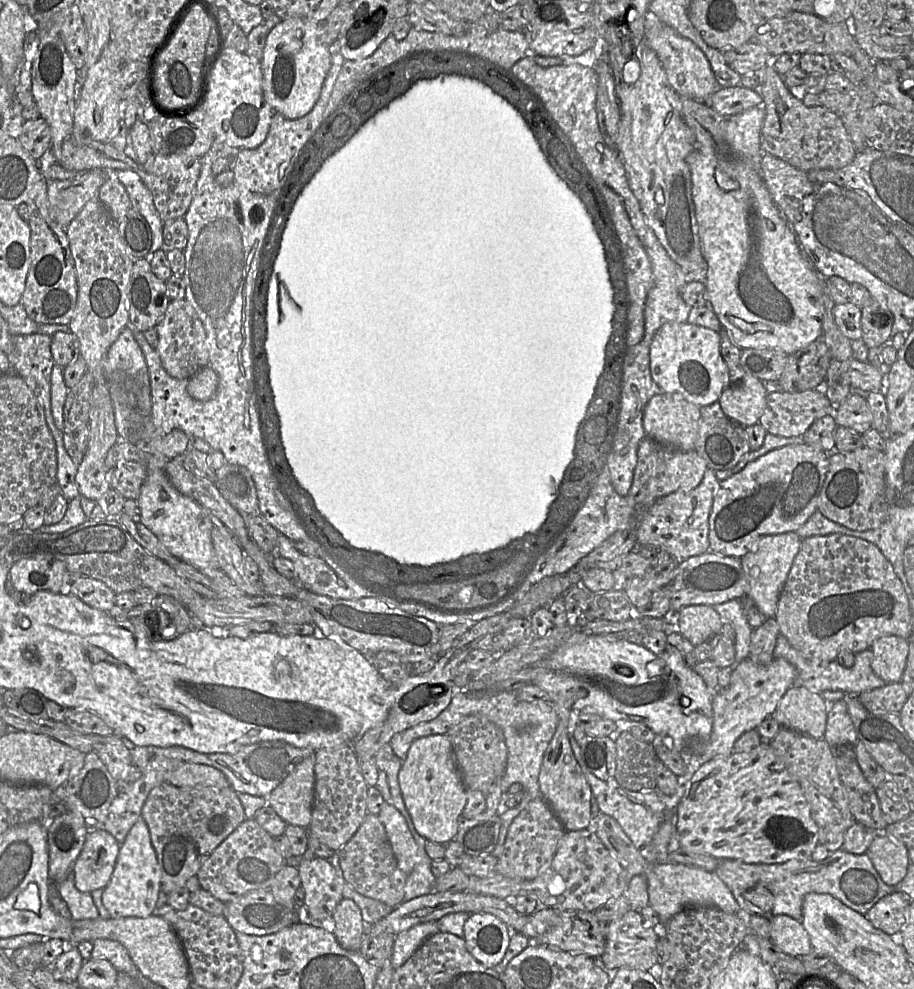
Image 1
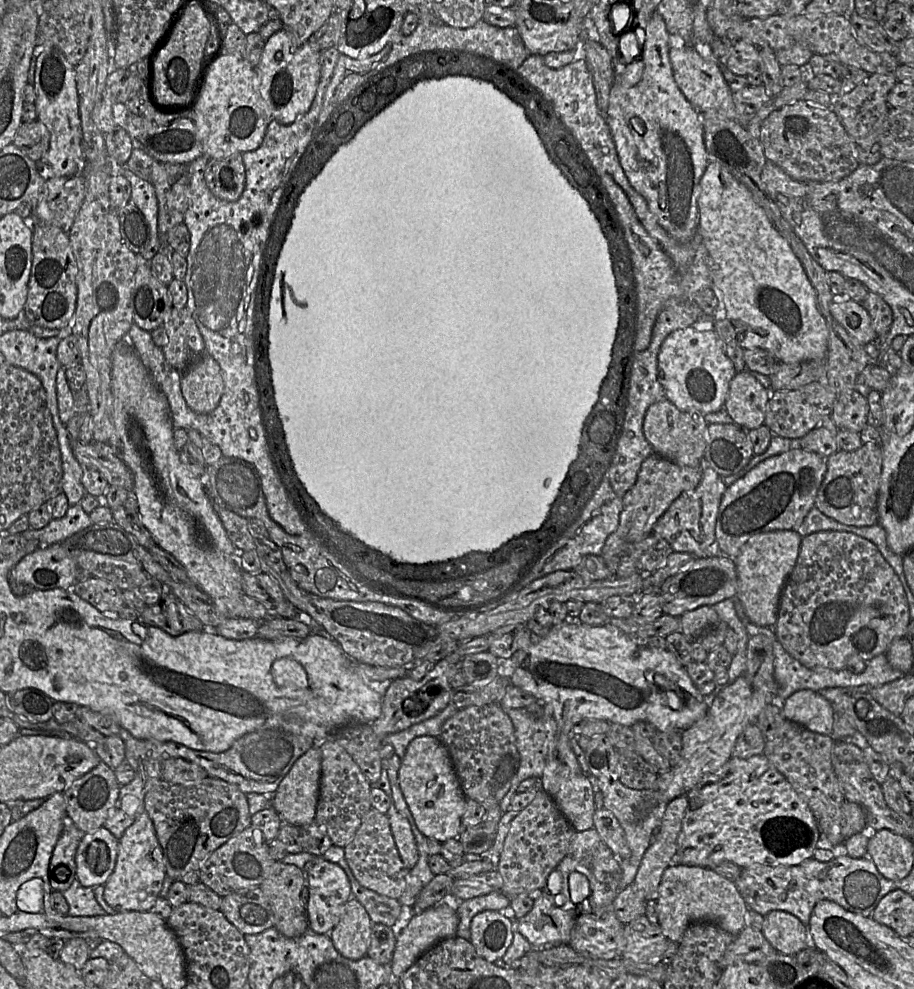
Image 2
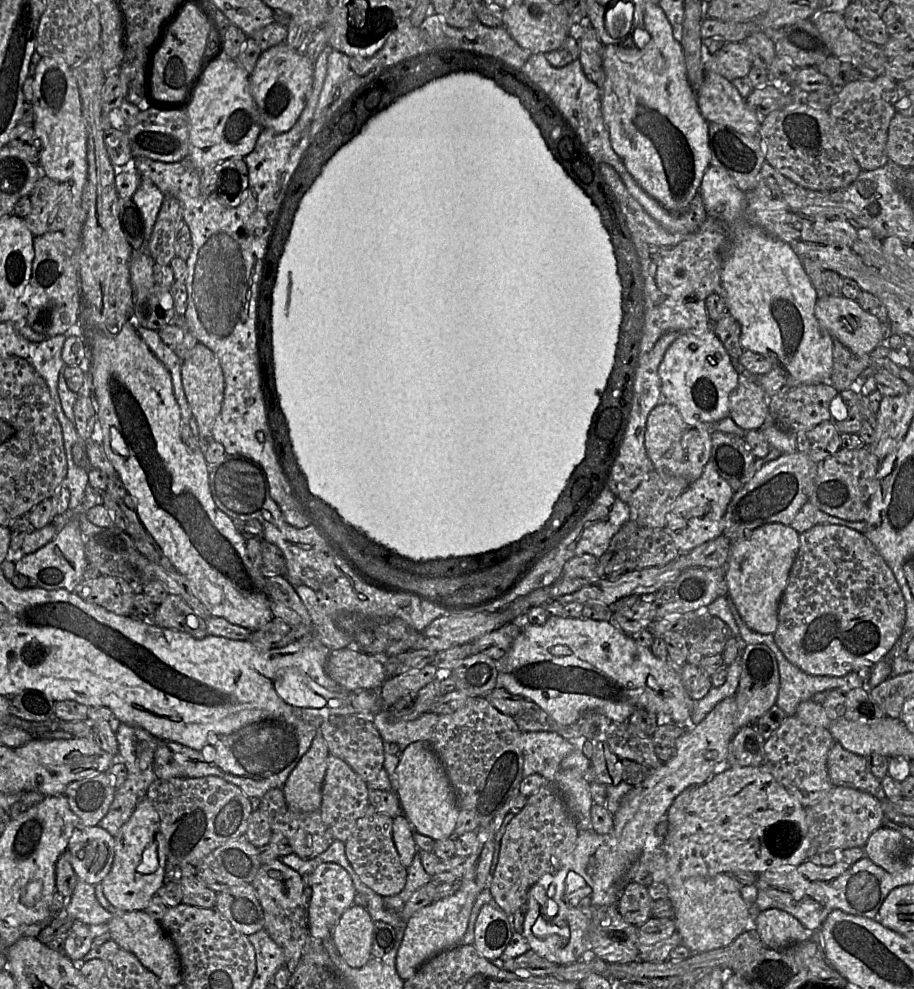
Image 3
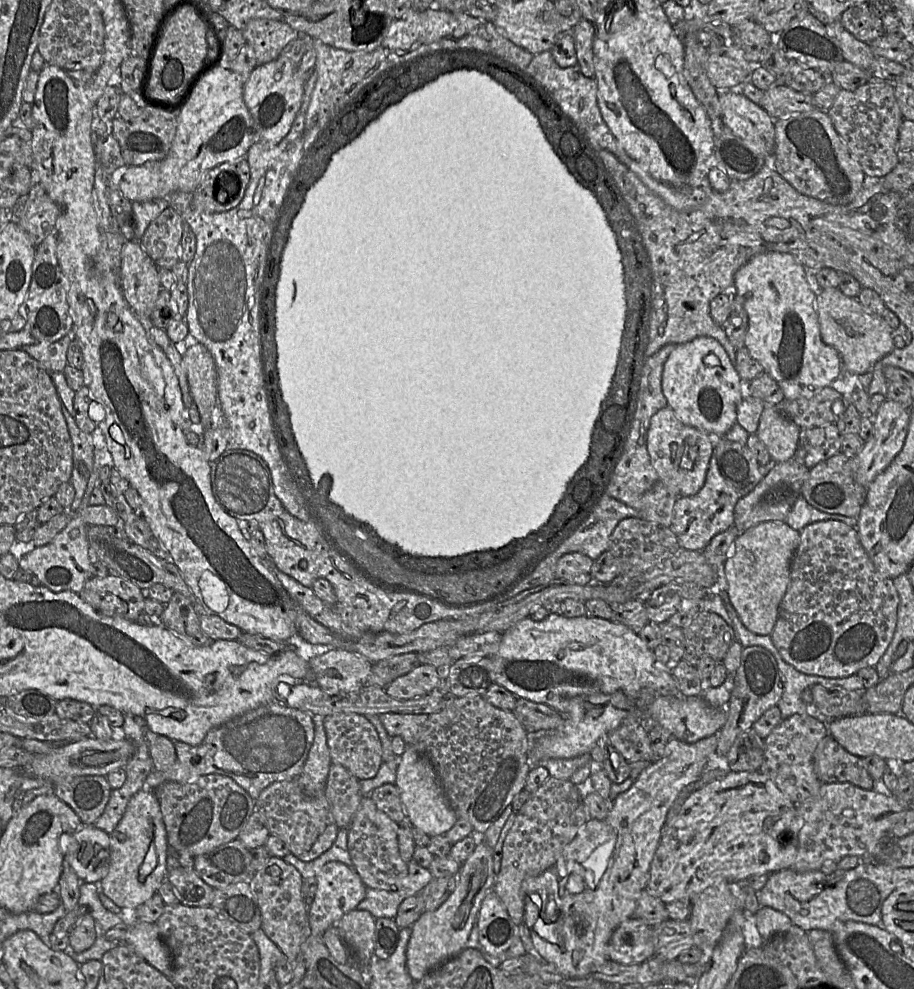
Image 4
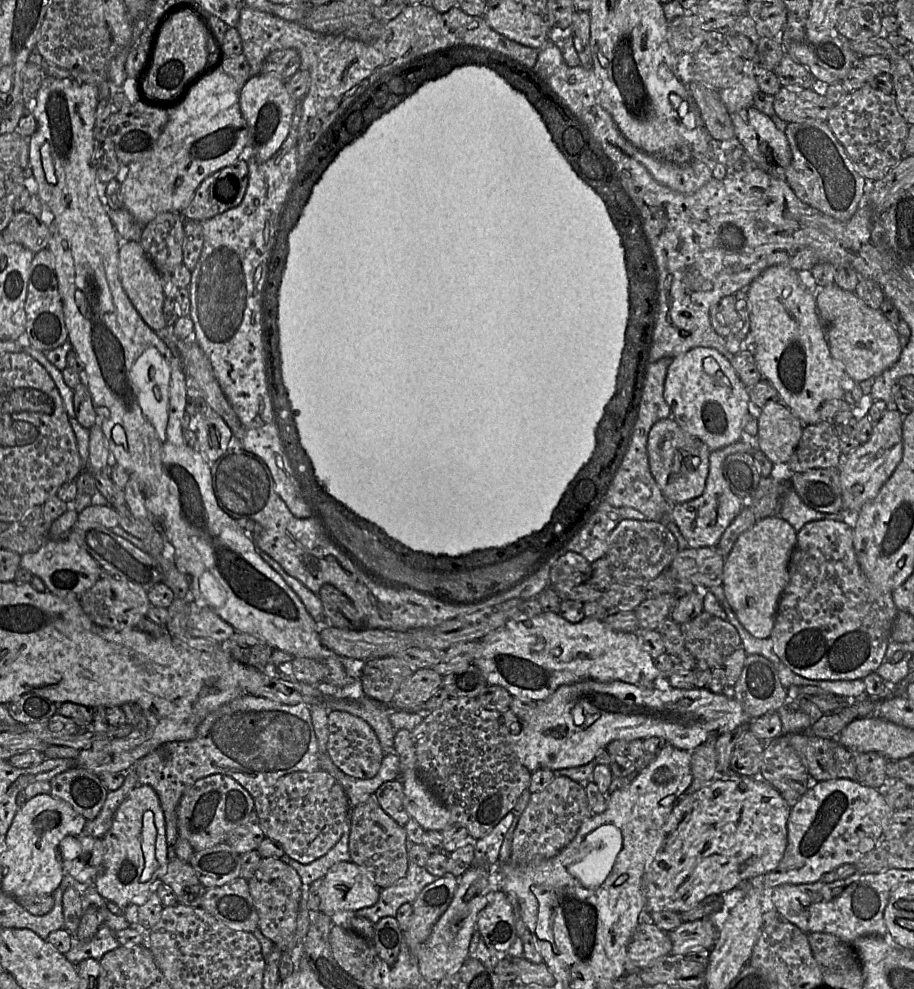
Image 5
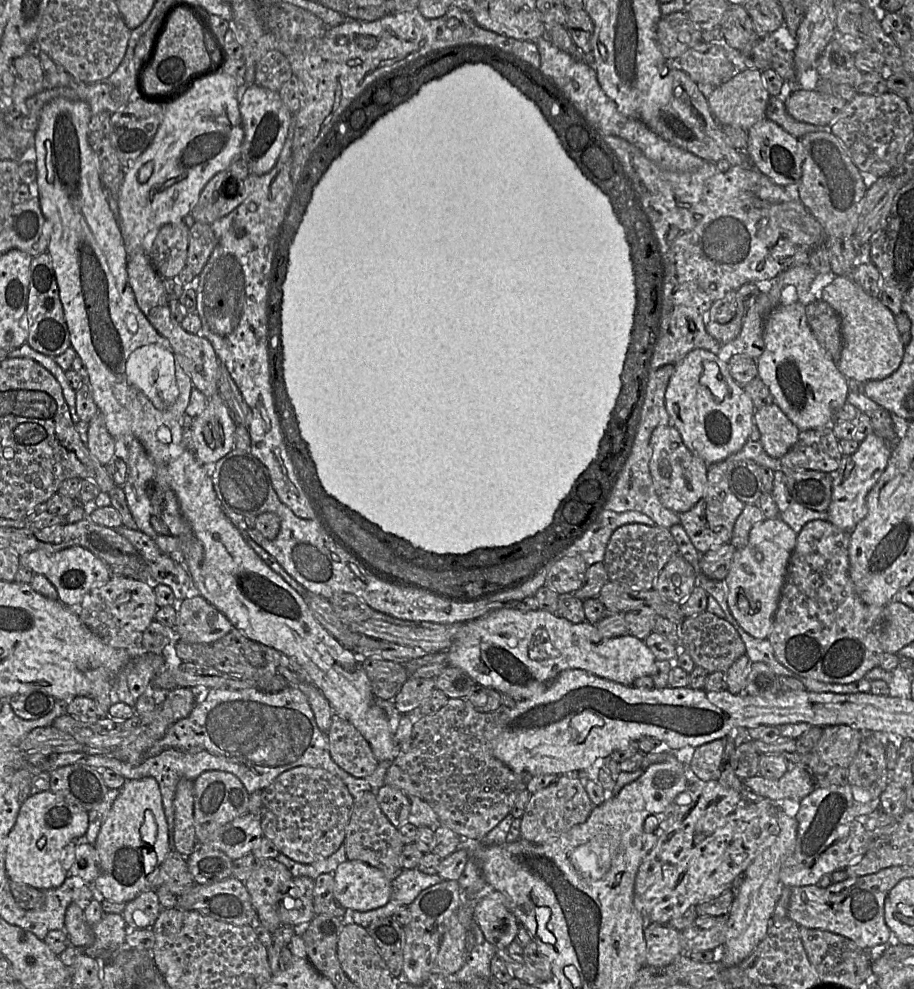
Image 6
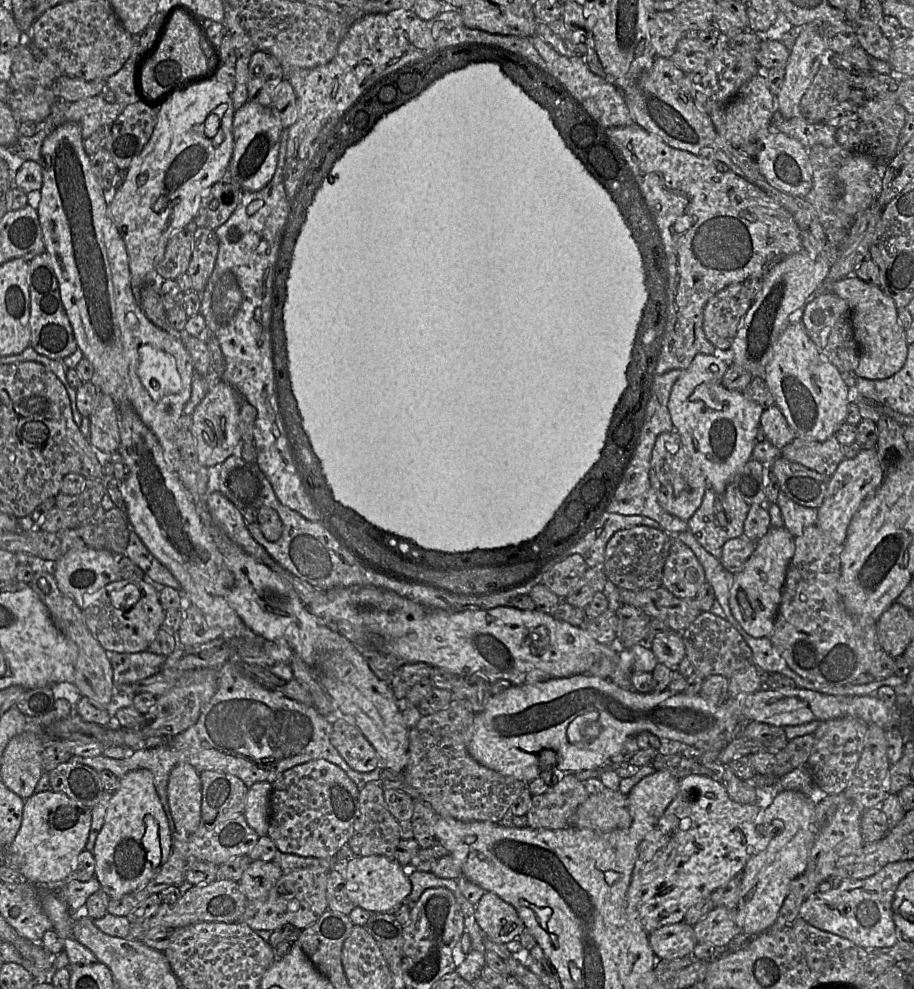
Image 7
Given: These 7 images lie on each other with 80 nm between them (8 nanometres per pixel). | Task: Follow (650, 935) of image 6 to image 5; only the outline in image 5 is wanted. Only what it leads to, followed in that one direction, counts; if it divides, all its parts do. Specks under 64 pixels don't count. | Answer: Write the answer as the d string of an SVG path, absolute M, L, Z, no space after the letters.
M641 922L628 946L626 973L638 972L658 958L671 954L672 942L667 932L653 923Z

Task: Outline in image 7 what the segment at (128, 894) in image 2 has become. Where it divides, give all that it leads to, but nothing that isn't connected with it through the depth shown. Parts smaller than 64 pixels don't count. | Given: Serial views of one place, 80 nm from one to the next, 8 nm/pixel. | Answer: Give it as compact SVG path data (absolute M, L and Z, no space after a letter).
M147 769L128 772L120 778L119 787L109 801L104 824L96 838L92 854L95 859L95 877L100 889L109 898L118 899L146 885L167 861L172 851L172 832L160 798L154 786L154 777Z

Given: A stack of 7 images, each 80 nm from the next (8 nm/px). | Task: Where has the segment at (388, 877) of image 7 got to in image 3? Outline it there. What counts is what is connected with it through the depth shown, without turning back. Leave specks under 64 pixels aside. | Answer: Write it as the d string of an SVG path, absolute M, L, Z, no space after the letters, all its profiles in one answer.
M324 862L310 874L312 897L308 905L308 927L311 939L330 939L331 934L346 909L354 904L356 890L348 872L339 864Z

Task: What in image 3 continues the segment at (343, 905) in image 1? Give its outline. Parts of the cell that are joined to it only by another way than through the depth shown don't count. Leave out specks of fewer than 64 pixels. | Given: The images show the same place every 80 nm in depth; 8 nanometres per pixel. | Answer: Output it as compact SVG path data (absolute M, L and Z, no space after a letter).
M353 904L342 914L331 939L349 966L360 968L372 957L373 927L374 921L365 907Z

